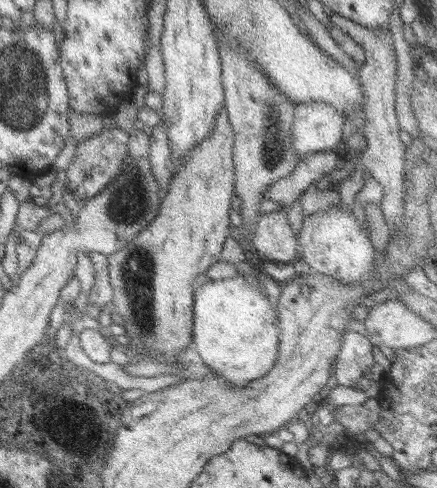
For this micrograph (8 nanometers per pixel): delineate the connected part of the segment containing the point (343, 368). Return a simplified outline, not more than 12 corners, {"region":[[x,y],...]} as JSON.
{"region":[[345,329],[335,383],[354,387],[374,364],[366,336]]}

